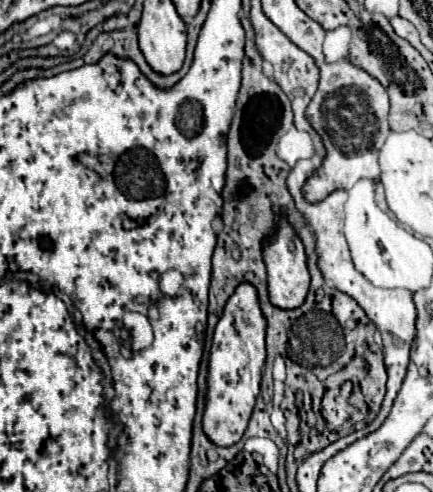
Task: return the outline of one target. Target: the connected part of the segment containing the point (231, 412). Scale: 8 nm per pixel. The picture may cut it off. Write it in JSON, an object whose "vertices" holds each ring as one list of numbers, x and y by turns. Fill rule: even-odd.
{"vertices":[[240,284,234,296,228,300,224,314,216,326,212,352,210,352,210,372,208,372,208,398,204,412,204,432,218,446,236,444,250,420,254,400,260,388,260,376,264,368,266,348,264,348,266,320,258,308,258,294,254,286]]}

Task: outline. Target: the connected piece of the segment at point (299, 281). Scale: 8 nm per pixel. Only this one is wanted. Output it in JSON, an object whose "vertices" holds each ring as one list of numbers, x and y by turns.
{"vertices":[[280,218,278,224,278,232,266,240,264,246,264,264,268,268,268,294,270,294,270,302,276,308,282,310,292,310,302,306,306,294,308,294,308,286,310,286,310,274,306,268,306,254,304,254,304,246,298,240,298,236,294,234,292,226,286,222,286,218]]}

